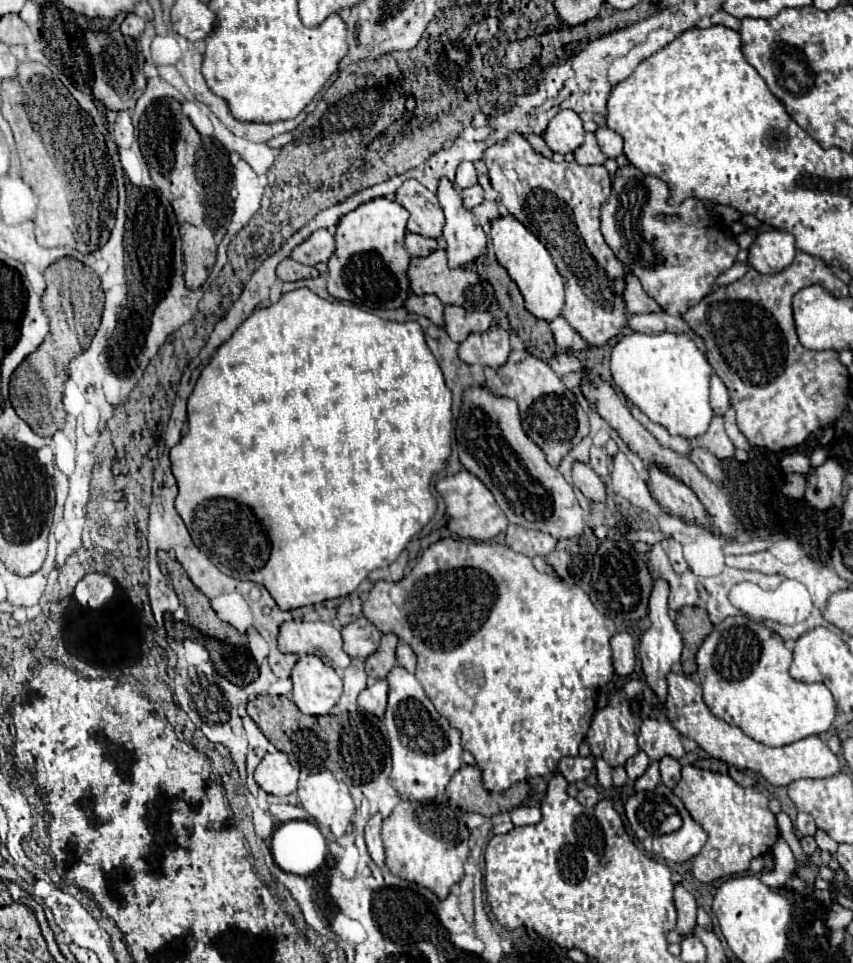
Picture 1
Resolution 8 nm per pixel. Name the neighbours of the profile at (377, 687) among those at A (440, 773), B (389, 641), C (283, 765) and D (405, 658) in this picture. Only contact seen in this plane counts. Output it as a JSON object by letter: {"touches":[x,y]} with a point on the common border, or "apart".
{"A":{"touches":[387,697]},"B":{"touches":[378,679]},"C":"apart","D":"apart"}

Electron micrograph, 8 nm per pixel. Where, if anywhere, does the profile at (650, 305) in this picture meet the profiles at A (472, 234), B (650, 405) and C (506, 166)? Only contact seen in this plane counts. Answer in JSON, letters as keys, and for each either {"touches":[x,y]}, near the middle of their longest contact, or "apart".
{"A":"apart","B":"apart","C":{"touches":[622,294]}}

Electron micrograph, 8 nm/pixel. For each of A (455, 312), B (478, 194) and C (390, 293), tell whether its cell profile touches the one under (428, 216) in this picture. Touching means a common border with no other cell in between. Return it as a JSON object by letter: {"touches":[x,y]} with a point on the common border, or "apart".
{"A":"apart","B":"apart","C":{"touches":[404,209]}}

